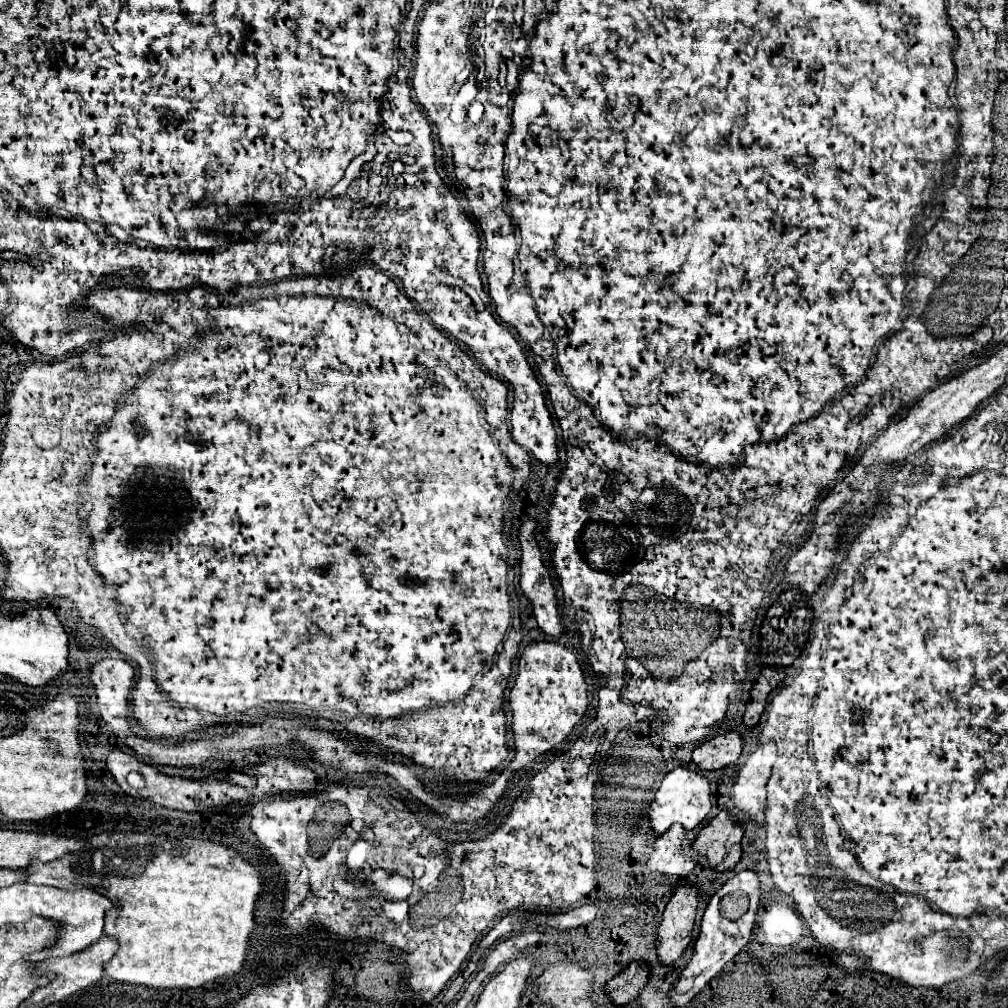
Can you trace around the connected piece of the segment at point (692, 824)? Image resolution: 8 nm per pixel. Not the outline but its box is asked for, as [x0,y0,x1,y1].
[650,765,714,833]

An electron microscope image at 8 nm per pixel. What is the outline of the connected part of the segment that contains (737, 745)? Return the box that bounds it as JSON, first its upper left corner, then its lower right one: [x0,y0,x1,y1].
[692,731,742,769]

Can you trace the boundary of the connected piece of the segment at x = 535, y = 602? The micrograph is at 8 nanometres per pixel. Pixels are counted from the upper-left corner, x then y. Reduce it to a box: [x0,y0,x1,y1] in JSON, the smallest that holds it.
[518,519,562,637]

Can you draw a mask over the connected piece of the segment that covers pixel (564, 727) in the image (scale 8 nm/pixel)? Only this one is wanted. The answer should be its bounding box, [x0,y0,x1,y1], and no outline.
[510,641,586,765]

